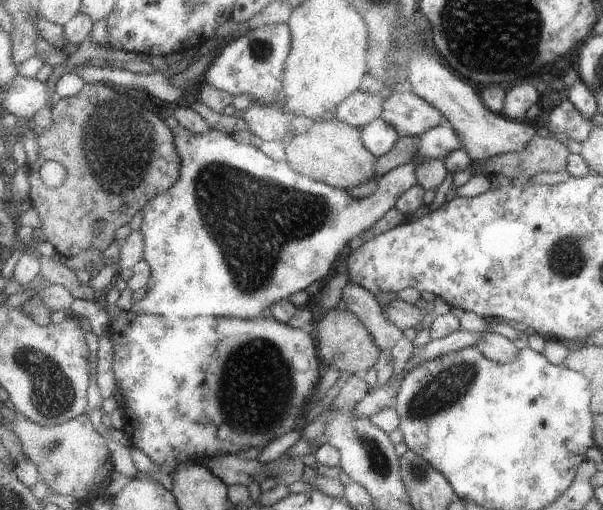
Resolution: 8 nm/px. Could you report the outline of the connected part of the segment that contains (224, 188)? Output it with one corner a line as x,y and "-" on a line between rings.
449,124
439,125
427,133
423,134
419,143
417,156
408,164
403,164
395,170
391,170
385,176
379,178
378,191
374,195
361,200
351,198
345,190
331,188
327,184
317,183
309,178
298,174
290,167
287,161
279,162
271,159
264,154
260,148
255,148
249,144
241,144
237,142
231,134
226,134
217,128
212,128
205,134
193,134
183,126
177,126
173,129
175,134
175,145
179,150
179,156
182,161
182,175
179,176
178,182
169,191
151,200
151,202
143,208
144,219
141,230
145,236
145,256
144,261
149,262
151,266
151,284
148,286
145,296
137,301
132,302
131,312
135,314
153,314
153,316
175,316
175,318
241,318
241,320
257,320
257,318
268,318
271,308
275,308
275,304
281,304
285,300
289,300
292,294
304,291
305,288
311,286
312,282
325,282
326,279
335,270
335,262
345,257
349,242
357,236
361,236
363,232
367,232
369,228
387,214
391,208
396,207
399,198
407,190
419,185
417,168
421,162
425,160
445,160
447,156
451,156
451,152
463,148
461,138
457,136
457,132
453,130
453,126

